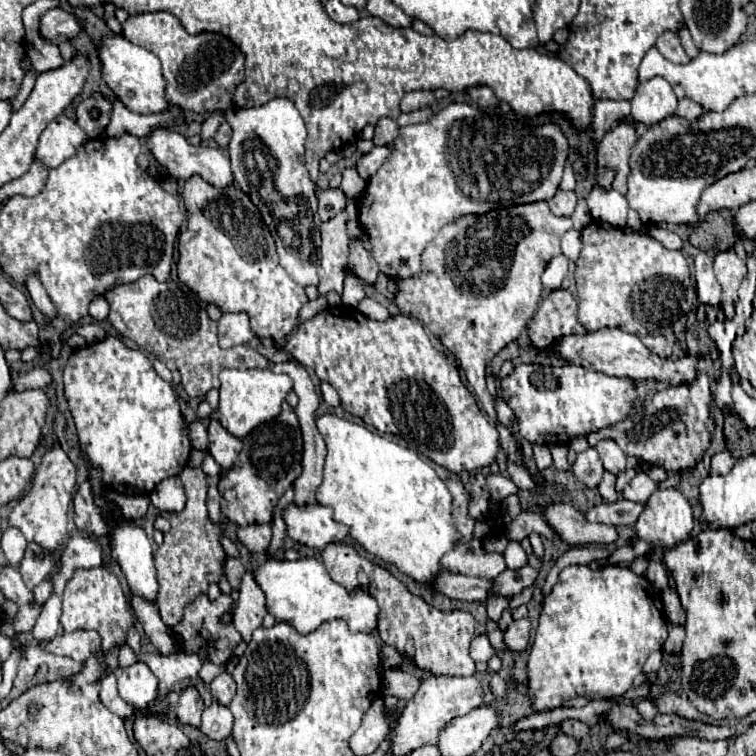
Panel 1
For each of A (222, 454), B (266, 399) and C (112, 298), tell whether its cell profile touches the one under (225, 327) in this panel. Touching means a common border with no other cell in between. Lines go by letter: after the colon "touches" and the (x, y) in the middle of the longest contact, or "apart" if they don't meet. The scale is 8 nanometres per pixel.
A: apart
B: apart
C: touches (220, 345)

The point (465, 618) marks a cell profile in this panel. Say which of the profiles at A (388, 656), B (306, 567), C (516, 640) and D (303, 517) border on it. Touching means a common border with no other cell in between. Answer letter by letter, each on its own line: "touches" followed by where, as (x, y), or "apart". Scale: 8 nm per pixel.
A: touches (395, 649)
B: touches (352, 592)
C: apart
D: touches (333, 542)

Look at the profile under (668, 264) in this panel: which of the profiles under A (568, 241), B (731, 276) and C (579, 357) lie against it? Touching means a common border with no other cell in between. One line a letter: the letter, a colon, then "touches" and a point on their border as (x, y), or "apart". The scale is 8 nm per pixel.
A: touches (580, 249)
B: apart
C: touches (616, 328)

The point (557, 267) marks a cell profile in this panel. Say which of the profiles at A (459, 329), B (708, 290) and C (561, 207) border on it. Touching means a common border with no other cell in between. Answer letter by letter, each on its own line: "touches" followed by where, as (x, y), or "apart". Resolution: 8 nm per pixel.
A: touches (544, 271)
B: apart
C: apart

